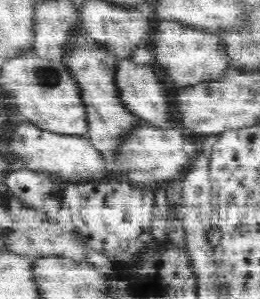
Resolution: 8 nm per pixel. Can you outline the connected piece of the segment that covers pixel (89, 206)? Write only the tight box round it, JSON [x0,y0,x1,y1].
[65,179,154,262]

